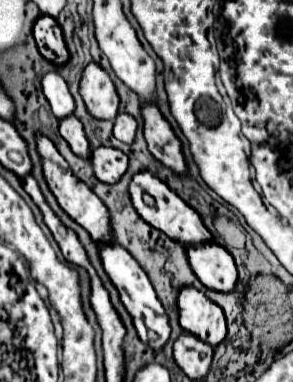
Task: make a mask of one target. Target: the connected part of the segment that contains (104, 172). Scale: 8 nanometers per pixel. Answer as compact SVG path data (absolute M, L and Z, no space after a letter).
M99 146L91 152L91 164L93 164L95 176L105 184L115 184L127 170L127 162L129 158L117 148Z

